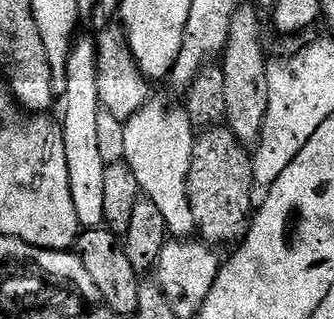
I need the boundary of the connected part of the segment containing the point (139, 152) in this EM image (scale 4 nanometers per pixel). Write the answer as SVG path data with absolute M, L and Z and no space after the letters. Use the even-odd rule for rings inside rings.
M157 100L147 102L142 110L137 110L124 122L124 160L136 176L139 191L150 198L156 208L160 208L160 216L164 216L167 231L174 236L190 236L195 233L192 208L188 204L188 168L192 160L195 137L196 128L191 125L185 109L166 110L165 104Z

